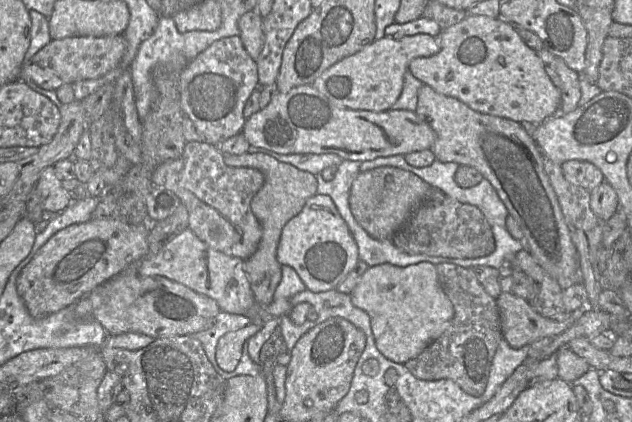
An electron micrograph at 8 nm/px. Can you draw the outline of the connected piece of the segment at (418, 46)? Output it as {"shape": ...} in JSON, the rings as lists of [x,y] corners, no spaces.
{"shape":[[[428,34],[385,36],[325,70],[312,86],[340,107],[375,112],[387,111],[400,97],[404,74],[409,70],[410,62],[415,58],[433,56],[440,49],[439,39]]]}

